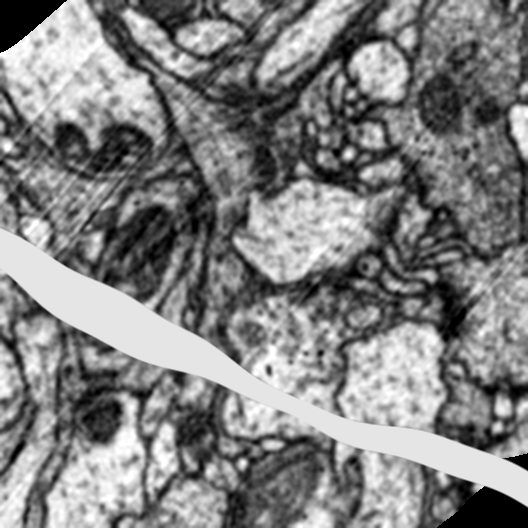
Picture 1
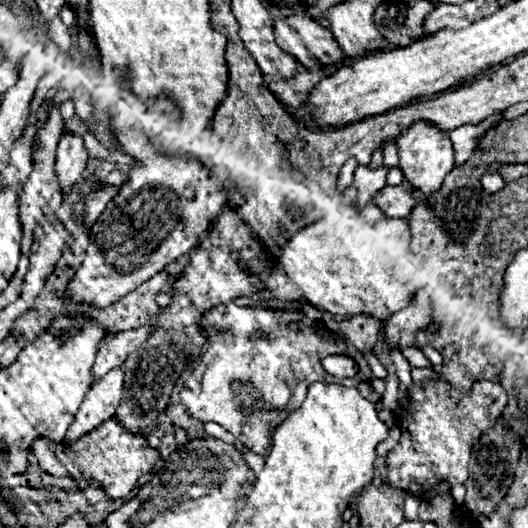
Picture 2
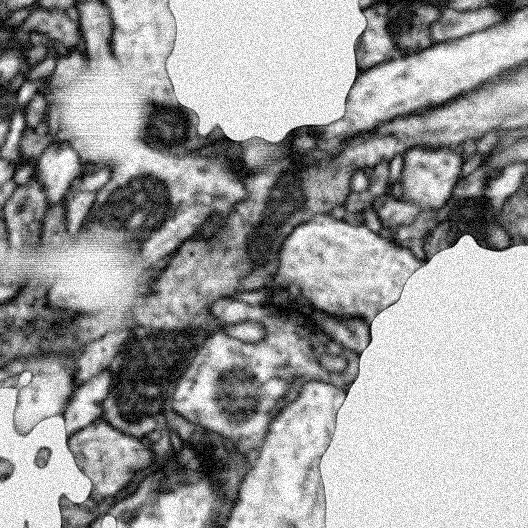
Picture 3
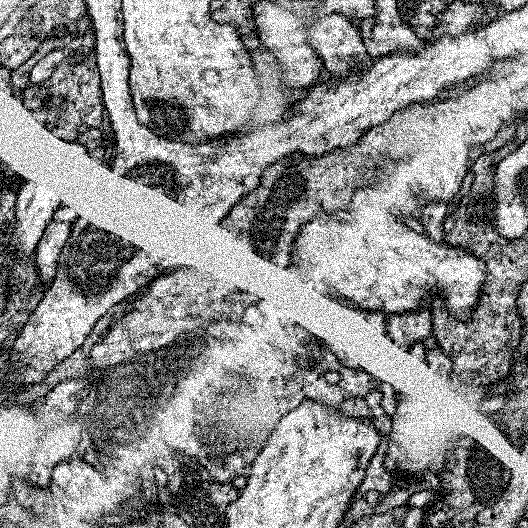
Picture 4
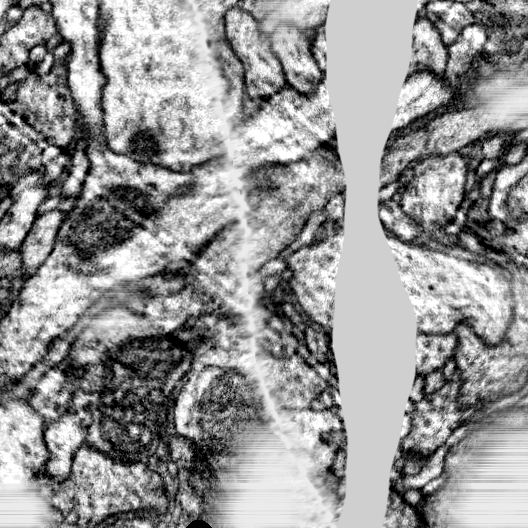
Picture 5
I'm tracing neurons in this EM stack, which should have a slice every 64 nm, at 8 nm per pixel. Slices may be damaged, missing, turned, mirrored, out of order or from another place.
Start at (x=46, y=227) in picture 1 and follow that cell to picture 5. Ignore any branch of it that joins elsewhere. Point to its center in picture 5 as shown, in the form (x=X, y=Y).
(x=16, y=224)

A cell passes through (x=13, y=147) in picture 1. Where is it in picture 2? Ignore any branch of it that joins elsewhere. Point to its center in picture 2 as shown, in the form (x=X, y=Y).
(x=58, y=32)

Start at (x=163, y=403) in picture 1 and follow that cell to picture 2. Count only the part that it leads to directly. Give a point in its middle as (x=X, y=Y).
(x=114, y=350)

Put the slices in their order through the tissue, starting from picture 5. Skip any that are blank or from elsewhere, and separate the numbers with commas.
5, 4, 3, 2, 1

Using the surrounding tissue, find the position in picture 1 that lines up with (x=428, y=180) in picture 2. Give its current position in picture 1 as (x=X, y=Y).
(x=394, y=101)

